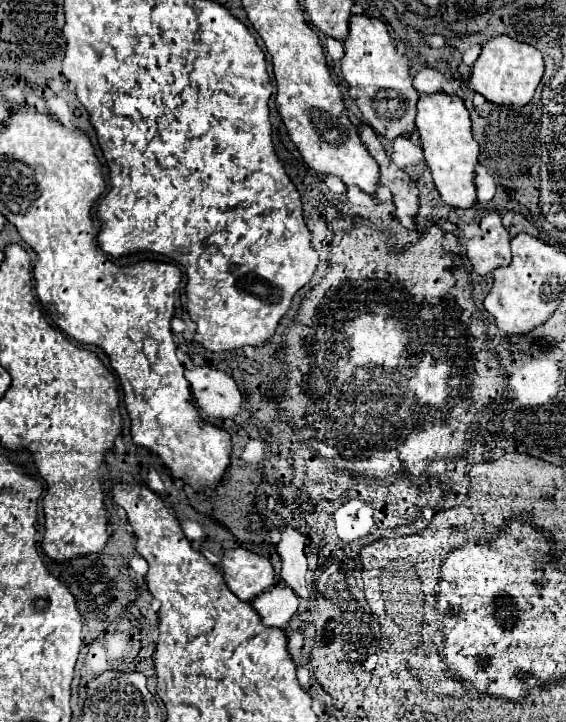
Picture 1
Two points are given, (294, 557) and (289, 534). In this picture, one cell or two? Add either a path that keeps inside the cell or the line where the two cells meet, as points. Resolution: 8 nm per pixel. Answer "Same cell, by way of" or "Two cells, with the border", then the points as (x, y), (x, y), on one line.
Same cell, by way of (289, 546)

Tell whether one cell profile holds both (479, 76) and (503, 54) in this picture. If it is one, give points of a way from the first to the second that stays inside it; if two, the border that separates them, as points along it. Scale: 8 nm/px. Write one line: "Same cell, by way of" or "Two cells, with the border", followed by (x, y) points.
Same cell, by way of (489, 63)

